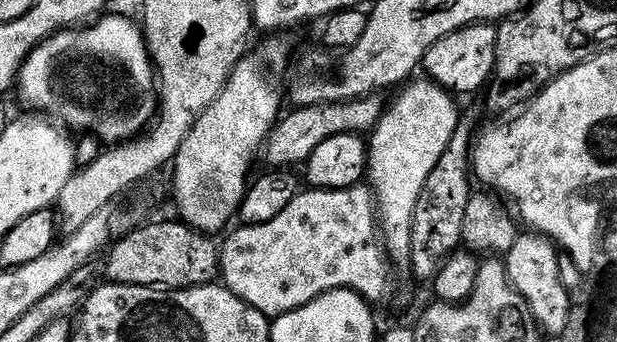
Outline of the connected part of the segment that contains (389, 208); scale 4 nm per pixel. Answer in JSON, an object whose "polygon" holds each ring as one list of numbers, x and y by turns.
{"polygon":[[411,80,397,90,398,98,383,108,366,146,365,176,374,195,380,240,394,263,410,260,412,211,416,199,420,199,420,187,424,187,428,171,436,167,436,159,444,155,460,116,460,109,454,106,455,98,447,90,435,81,421,80]]}

